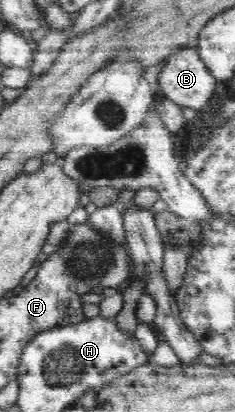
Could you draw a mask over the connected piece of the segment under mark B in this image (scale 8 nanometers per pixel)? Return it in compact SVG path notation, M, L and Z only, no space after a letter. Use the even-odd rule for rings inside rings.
M196 47L178 48L165 61L158 76L164 96L175 106L202 110L210 102L217 80L207 71Z

